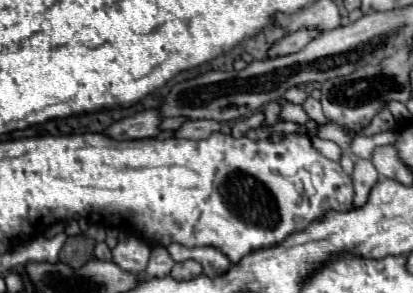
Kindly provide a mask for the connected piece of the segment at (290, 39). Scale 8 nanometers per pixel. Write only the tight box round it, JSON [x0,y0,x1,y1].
[269,29,321,57]

